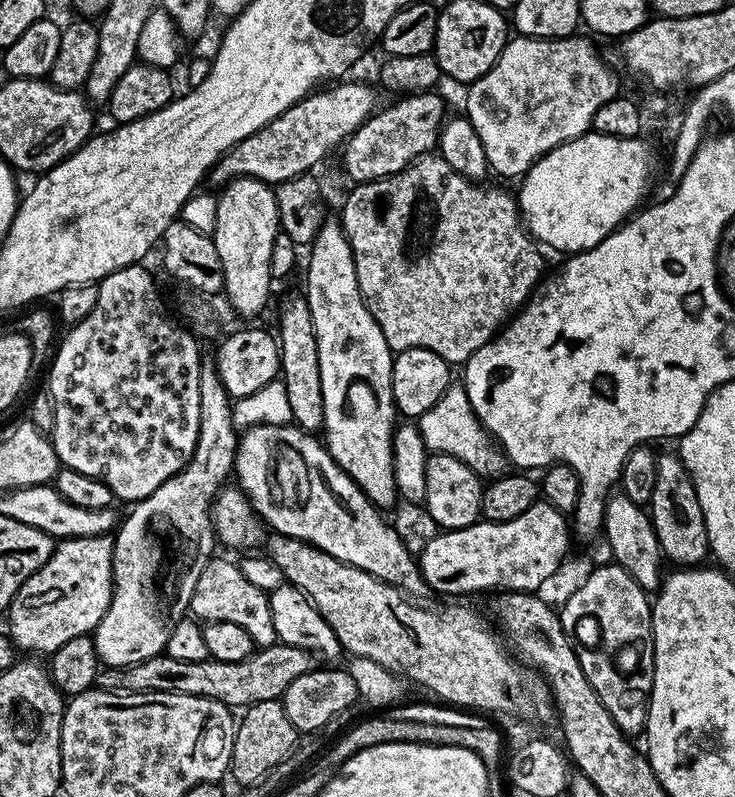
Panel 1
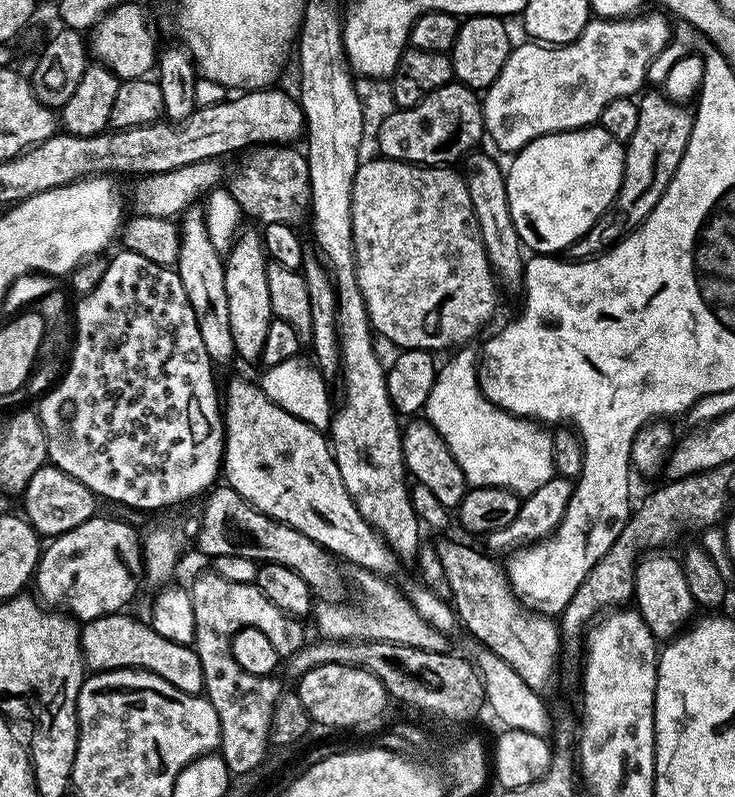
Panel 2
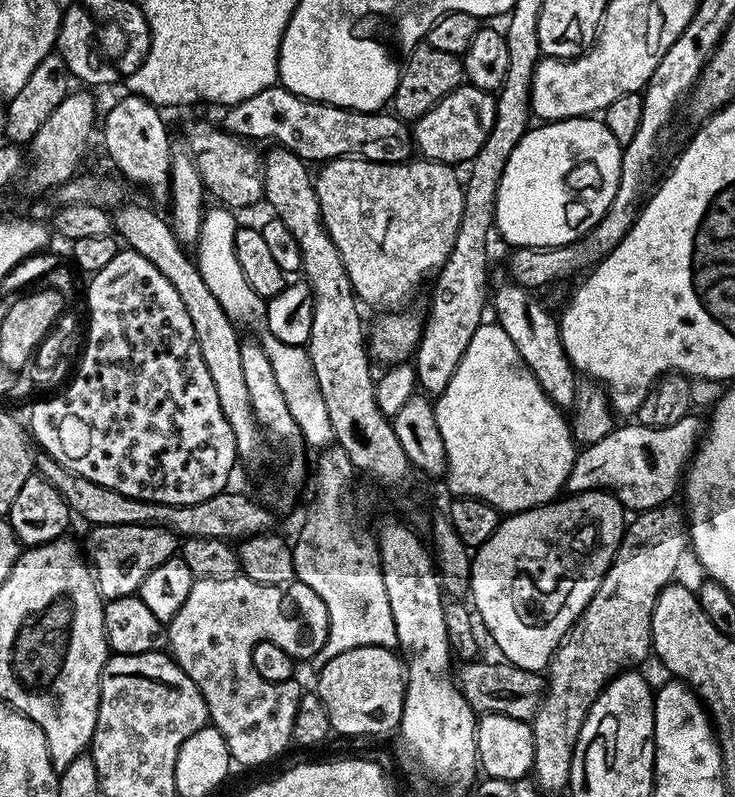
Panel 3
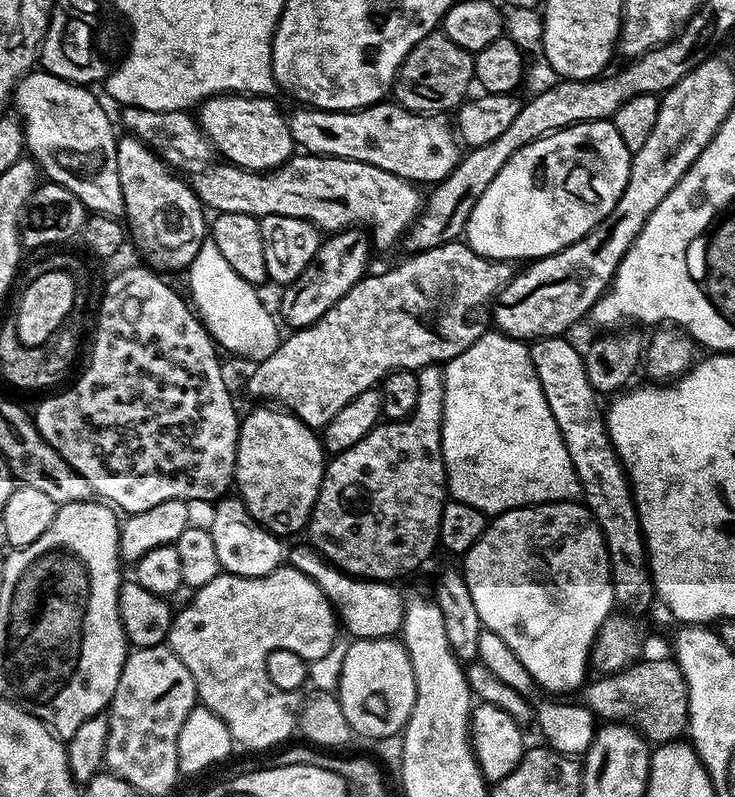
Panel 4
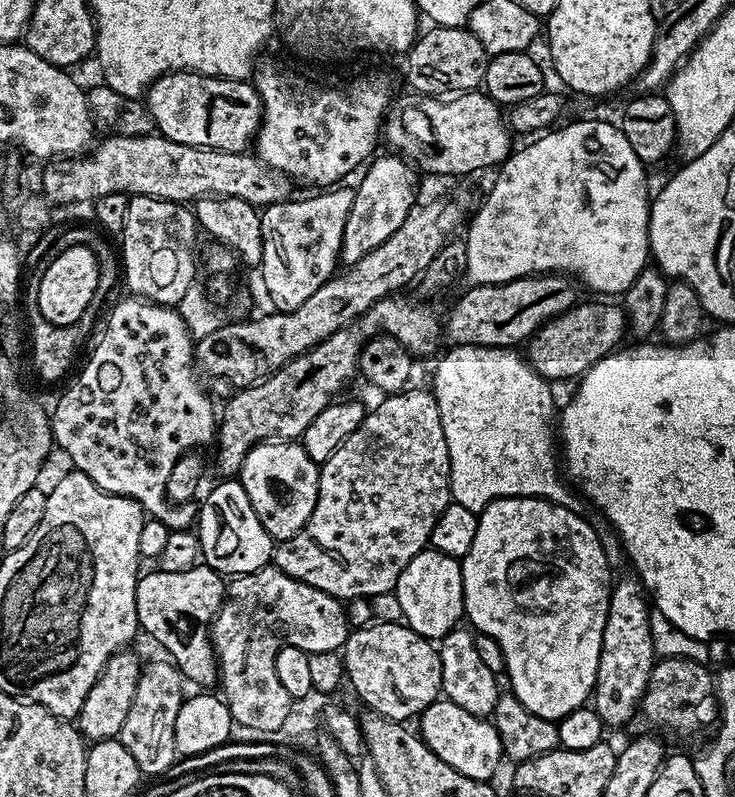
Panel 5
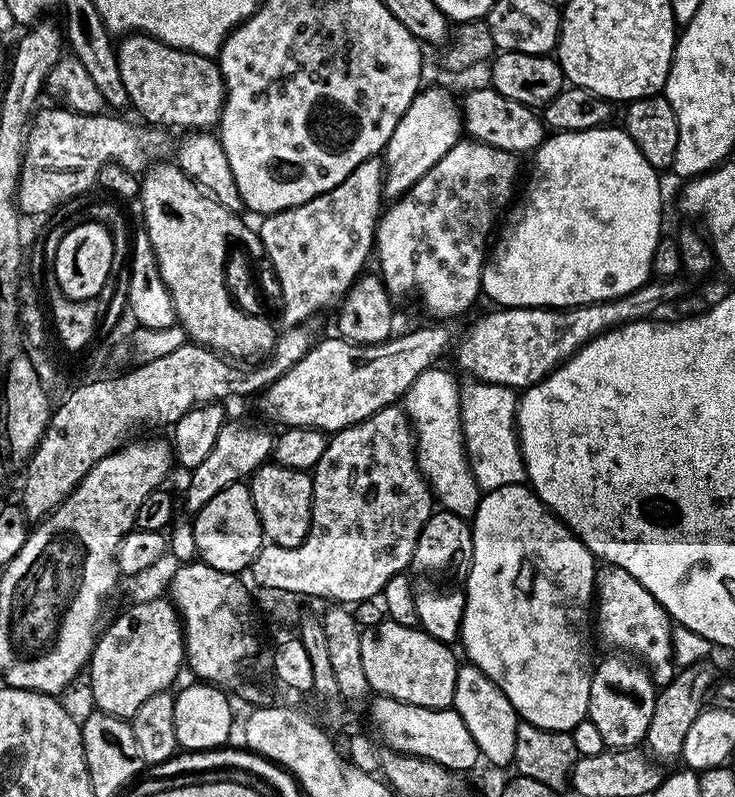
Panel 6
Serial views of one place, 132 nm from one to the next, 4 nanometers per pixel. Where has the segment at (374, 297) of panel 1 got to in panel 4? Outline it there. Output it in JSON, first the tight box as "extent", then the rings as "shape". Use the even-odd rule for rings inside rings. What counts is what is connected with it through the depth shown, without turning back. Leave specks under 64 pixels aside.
{"extent":[190,154,422,249],"shape":[[[296,154],[281,168],[270,172],[247,172],[236,164],[213,162],[191,173],[190,183],[201,205],[213,213],[302,218],[328,234],[360,225],[370,233],[377,249],[398,244],[416,223],[422,209],[421,189],[413,181],[366,162],[337,156]]]}

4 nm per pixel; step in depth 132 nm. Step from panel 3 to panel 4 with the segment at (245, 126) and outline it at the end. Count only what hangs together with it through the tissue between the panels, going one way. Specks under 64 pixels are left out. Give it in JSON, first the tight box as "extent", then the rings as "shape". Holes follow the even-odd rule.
{"extent":[288,102,462,186],"shape":[[[395,102],[371,104],[369,108],[357,108],[355,112],[325,112],[323,108],[311,106],[297,107],[296,113],[288,116],[288,125],[293,145],[300,144],[305,153],[314,156],[337,156],[354,162],[366,162],[370,166],[378,166],[378,170],[386,170],[390,174],[411,180],[417,185],[435,186],[447,178],[456,165],[460,163],[462,144],[454,131],[453,125],[444,121],[440,114],[412,112]]]}

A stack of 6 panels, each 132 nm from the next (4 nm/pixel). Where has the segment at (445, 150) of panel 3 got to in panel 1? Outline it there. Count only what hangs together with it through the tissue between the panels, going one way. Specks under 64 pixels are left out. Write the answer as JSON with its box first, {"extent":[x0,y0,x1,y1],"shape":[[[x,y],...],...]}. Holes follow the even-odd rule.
{"extent":[343,91,446,184],"shape":[[[435,91],[405,95],[389,108],[381,107],[362,122],[348,136],[343,145],[344,172],[356,184],[368,184],[401,172],[414,160],[427,156],[440,143],[440,128],[444,125],[446,111],[444,100]]]}

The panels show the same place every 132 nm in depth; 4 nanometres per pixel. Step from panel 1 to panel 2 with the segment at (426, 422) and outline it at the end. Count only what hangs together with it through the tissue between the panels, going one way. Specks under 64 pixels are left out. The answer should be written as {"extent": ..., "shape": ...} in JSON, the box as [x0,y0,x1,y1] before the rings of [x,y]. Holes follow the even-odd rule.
{"extent":[422,346,556,498],"shape":[[[464,346],[448,365],[436,374],[434,390],[422,409],[429,424],[442,434],[454,462],[462,466],[462,474],[473,488],[498,486],[518,493],[521,498],[534,494],[556,475],[552,432],[537,421],[516,416],[490,402],[480,389],[478,352]]]}

